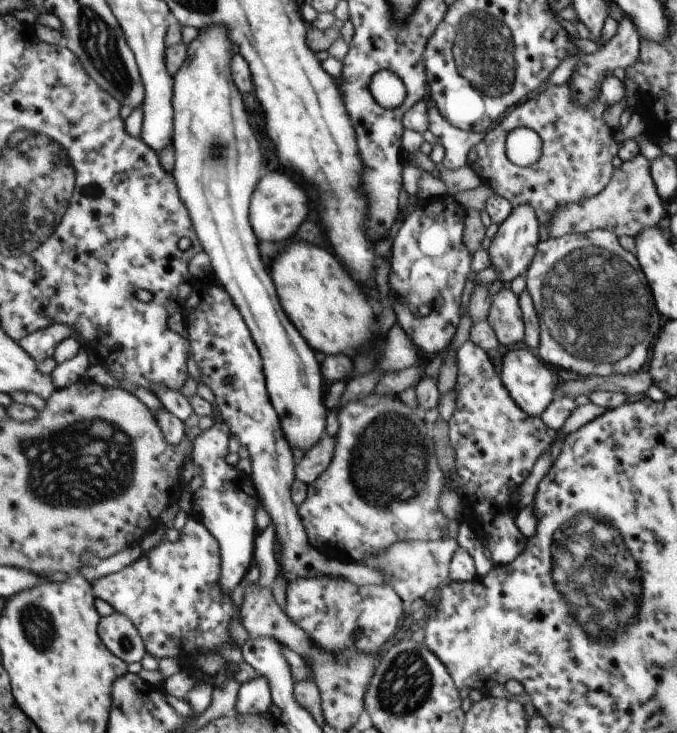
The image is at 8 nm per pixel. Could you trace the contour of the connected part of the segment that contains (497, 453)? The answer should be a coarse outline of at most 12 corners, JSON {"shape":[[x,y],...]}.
{"shape":[[483,348],[457,350],[463,522],[493,566],[527,548],[513,490],[557,432]]}

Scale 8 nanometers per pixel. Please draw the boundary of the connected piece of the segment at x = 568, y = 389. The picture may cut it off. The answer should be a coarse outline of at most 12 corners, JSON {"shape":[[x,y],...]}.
{"shape":[[647,370],[631,376],[583,378],[555,386],[555,398],[613,392],[641,396],[653,384]]}

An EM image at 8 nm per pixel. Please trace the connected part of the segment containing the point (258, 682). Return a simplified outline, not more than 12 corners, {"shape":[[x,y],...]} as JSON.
{"shape":[[259,676],[239,688],[235,712],[275,710],[273,686]]}

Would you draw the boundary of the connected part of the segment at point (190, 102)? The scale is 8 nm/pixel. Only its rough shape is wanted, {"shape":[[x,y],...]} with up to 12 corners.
{"shape":[[225,26],[175,74],[175,178],[293,448],[321,374],[251,224],[261,146]]}

